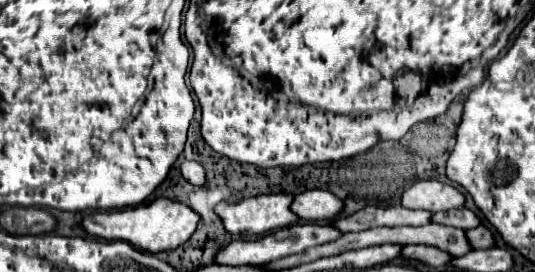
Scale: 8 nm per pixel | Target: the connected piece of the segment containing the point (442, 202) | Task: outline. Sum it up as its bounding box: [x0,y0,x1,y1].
[402,181,464,213]

